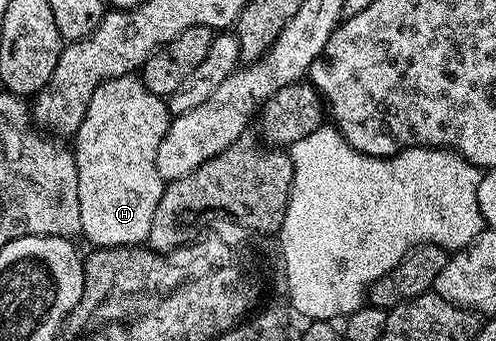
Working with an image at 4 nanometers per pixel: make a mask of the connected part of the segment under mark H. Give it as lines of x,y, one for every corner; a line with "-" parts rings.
139,75
119,76
113,80
102,82
98,90
94,90
94,98
90,98
90,106
86,106
86,118
82,118
82,126
78,126
74,137
74,155
78,166
78,210
82,210
82,236
88,239
90,245
101,248
114,248
120,245
143,245
150,234
150,222
154,218
154,209
158,206
158,198
162,198
166,181
160,177
156,165
156,151
166,138
166,130
170,123
168,106
165,97
146,90
143,80

